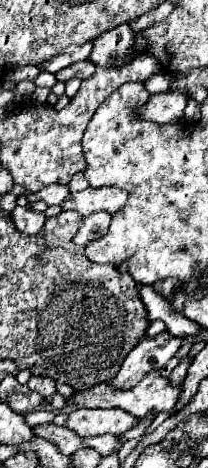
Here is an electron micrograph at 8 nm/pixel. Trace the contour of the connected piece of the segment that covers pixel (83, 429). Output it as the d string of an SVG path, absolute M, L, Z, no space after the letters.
M78 408L70 414L66 426L80 436L100 436L100 434L122 434L134 428L140 418L126 414L118 408Z

